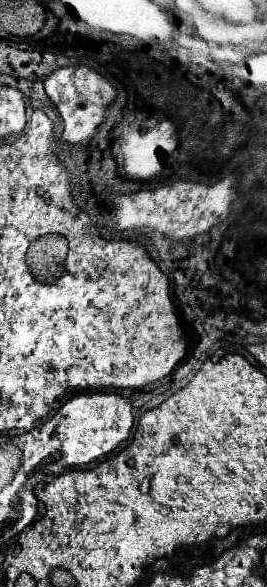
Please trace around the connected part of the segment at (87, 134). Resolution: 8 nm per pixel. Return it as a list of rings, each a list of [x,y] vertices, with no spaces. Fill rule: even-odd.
[[[62,67],[46,77],[44,89],[64,119],[62,139],[72,145],[86,143],[94,135],[96,127],[104,119],[106,107],[116,97],[116,89],[102,75],[98,75],[88,67]]]

